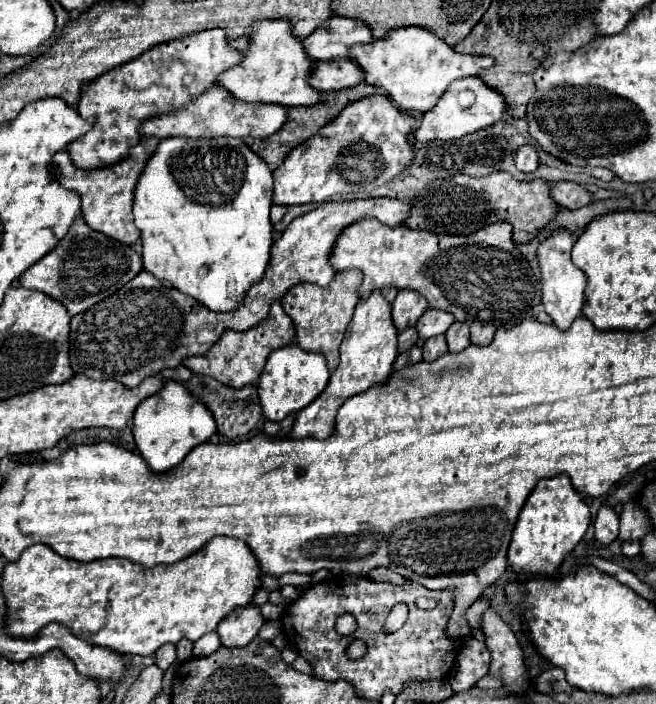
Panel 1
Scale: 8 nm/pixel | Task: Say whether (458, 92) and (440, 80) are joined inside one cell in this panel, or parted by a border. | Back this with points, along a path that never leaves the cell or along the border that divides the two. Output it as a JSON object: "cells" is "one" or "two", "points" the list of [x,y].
{"cells":"two","points":[[424,114],[435,107],[451,83],[457,82],[459,79],[478,76]]}

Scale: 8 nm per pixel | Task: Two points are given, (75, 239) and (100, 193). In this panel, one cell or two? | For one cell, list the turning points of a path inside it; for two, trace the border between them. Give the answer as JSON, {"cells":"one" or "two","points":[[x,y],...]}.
{"cells":"two","points":[[82,216],[85,223],[91,229],[103,233],[103,235],[111,239],[116,239],[121,243],[132,245]]}

